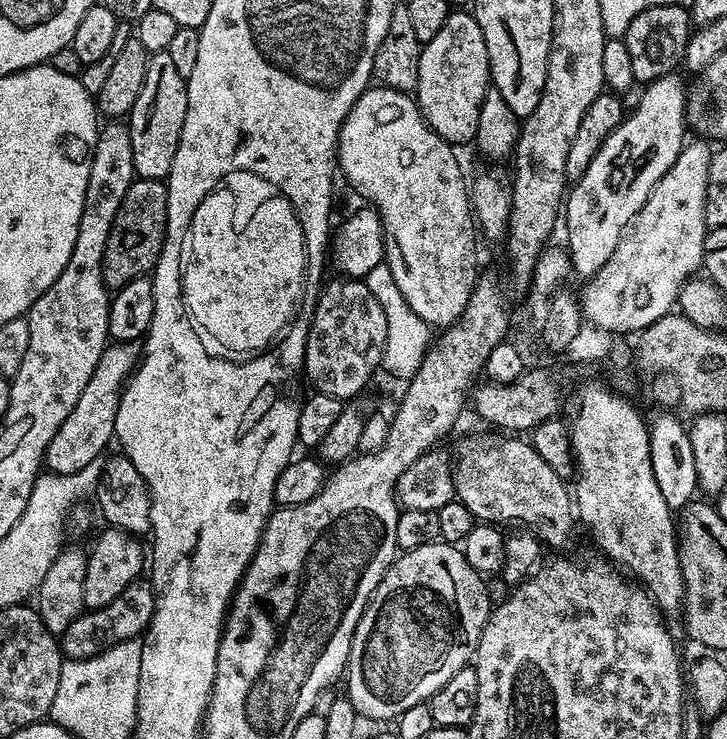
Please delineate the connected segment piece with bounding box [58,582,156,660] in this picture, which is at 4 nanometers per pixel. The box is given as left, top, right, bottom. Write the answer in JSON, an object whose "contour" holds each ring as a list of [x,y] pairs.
{"contour":[[[151,583],[131,584],[126,590],[122,590],[122,594],[118,594],[118,598],[114,598],[114,602],[110,602],[110,606],[85,610],[78,618],[74,618],[74,622],[70,622],[70,626],[66,626],[59,637],[60,651],[69,660],[85,660],[105,652],[118,642],[137,639],[152,621],[155,605],[156,595],[152,592]]]}

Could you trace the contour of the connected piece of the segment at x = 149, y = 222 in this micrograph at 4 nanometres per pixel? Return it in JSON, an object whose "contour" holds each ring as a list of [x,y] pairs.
{"contour":[[[133,180],[130,190],[126,190],[126,198],[122,198],[122,206],[118,206],[110,238],[106,238],[106,254],[102,258],[104,285],[115,290],[134,282],[134,278],[148,276],[162,254],[167,229],[167,183],[164,180]]]}

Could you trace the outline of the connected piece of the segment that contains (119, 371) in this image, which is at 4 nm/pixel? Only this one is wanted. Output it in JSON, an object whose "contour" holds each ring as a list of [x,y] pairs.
{"contour":[[[112,342],[105,347],[98,366],[94,366],[94,374],[90,374],[90,382],[86,382],[86,390],[82,390],[82,398],[78,398],[74,410],[70,410],[66,422],[58,426],[58,434],[50,438],[50,446],[44,451],[43,467],[49,473],[74,474],[103,453],[108,443],[113,443],[120,394],[141,355],[141,345],[136,342]]]}

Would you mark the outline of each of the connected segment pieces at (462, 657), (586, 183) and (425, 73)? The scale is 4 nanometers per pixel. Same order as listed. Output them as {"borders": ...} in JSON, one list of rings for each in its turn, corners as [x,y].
{"borders":[[[[435,542],[397,555],[369,598],[352,635],[346,669],[346,695],[356,713],[392,722],[410,710],[410,706],[427,702],[437,690],[446,686],[446,682],[450,682],[450,678],[454,678],[454,674],[458,674],[458,670],[469,667],[489,615],[485,577],[472,568],[459,547]]],[[[680,74],[663,76],[653,80],[643,89],[640,101],[636,109],[629,111],[622,123],[608,135],[606,142],[594,154],[590,166],[571,185],[566,196],[566,203],[562,208],[562,228],[568,231],[568,257],[572,259],[572,271],[578,277],[592,276],[602,266],[606,266],[610,254],[614,254],[614,246],[622,238],[624,228],[642,210],[646,198],[658,186],[660,179],[674,166],[678,154],[684,149],[686,137],[684,137],[684,112],[686,116],[686,104],[684,108],[684,80]]],[[[449,11],[446,22],[442,22],[442,30],[430,38],[428,44],[420,50],[418,62],[418,82],[414,99],[420,105],[420,112],[430,128],[447,140],[453,146],[459,146],[467,142],[475,141],[478,130],[478,114],[482,110],[484,95],[488,93],[490,77],[488,74],[488,55],[486,54],[486,42],[482,38],[482,30],[478,26],[475,15],[471,11]]]]}

